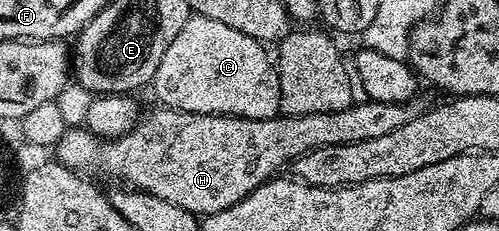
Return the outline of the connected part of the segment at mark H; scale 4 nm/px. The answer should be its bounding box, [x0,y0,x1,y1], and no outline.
[55,99,427,215]

